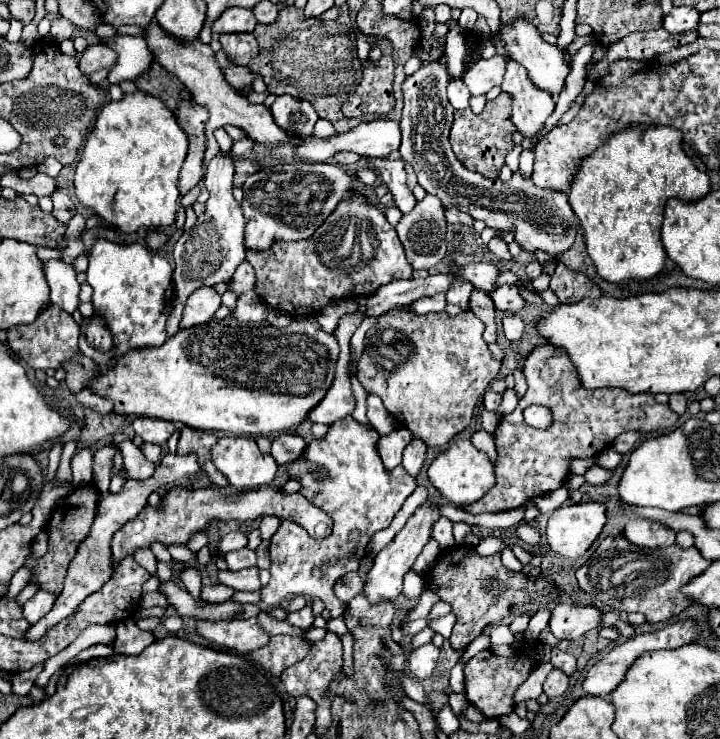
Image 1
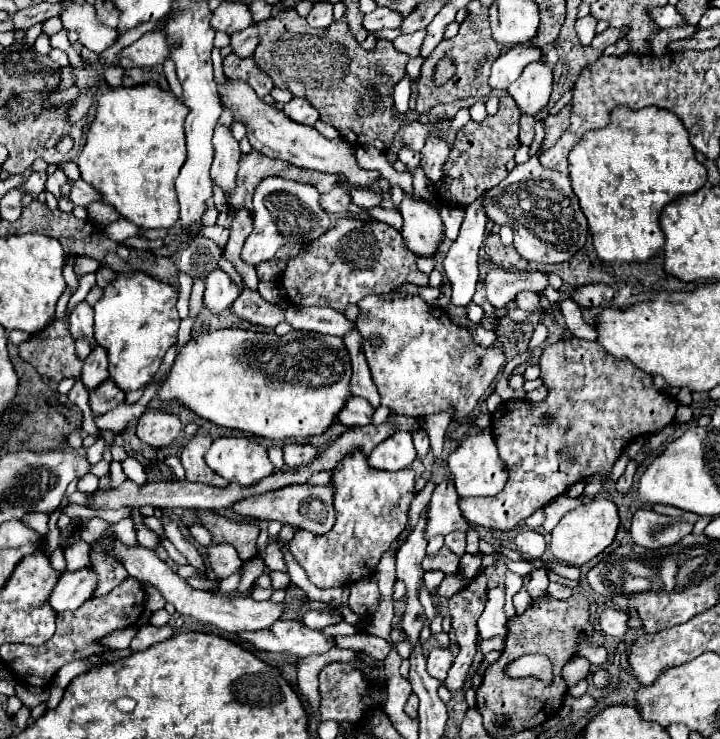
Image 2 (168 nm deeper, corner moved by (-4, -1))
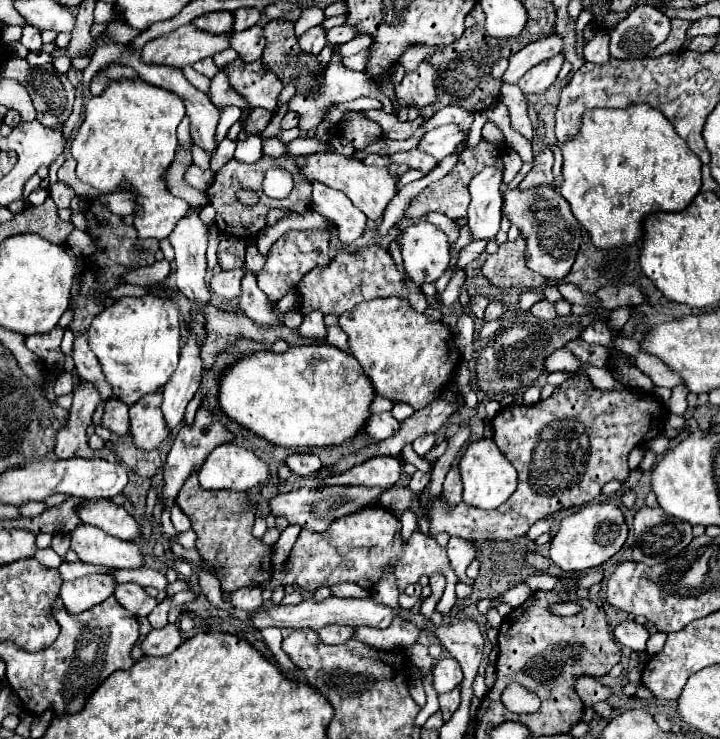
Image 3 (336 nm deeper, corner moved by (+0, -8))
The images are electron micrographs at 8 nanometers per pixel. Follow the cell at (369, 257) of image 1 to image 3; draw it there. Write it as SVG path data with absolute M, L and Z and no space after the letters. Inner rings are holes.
M379 245L363 247L353 255L339 253L335 257L335 261L329 263L329 267L323 267L323 269L317 267L301 279L301 283L297 285L297 291L303 297L299 311L303 315L307 315L311 311L321 311L323 315L329 315L329 313L341 315L345 311L351 311L355 305L359 305L363 301L395 295L395 297L407 299L415 311L423 313L428 306L426 296L409 277L401 277L401 275L403 273L395 267L391 255ZM401 279L405 279L405 283Z

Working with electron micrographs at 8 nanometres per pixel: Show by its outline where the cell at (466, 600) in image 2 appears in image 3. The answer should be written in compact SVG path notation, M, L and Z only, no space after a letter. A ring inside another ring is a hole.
M453 689L451 693L445 693L445 695L439 695L439 703L441 703L441 713L443 713L443 719L451 719L451 715L459 709L459 703L461 703L461 689Z

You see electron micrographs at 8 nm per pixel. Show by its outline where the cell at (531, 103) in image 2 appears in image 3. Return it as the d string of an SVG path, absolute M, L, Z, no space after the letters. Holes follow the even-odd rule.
M557 53L555 57L543 61L543 63L539 63L539 65L535 65L533 69L529 69L529 71L517 81L517 85L521 87L521 91L523 91L525 95L545 93L545 91L555 83L557 73L559 73L563 61L565 61L563 53Z

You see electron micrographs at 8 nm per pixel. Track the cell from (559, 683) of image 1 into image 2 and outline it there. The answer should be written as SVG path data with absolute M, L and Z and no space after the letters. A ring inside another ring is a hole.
M575 656L571 658L565 666L563 666L563 672L561 672L567 688L573 688L581 678L587 678L589 676L589 660L581 658L581 656Z

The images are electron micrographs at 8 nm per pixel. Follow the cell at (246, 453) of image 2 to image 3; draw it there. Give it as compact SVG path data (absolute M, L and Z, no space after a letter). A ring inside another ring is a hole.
M235 443L215 447L199 471L203 489L247 491L269 479L269 467L251 451Z

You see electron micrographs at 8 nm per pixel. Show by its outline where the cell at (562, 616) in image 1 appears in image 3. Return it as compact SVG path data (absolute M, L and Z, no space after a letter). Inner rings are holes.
M625 621L619 627L615 627L615 637L621 645L629 647L631 651L645 651L647 639L649 639L649 631L645 625L639 625L635 621Z

